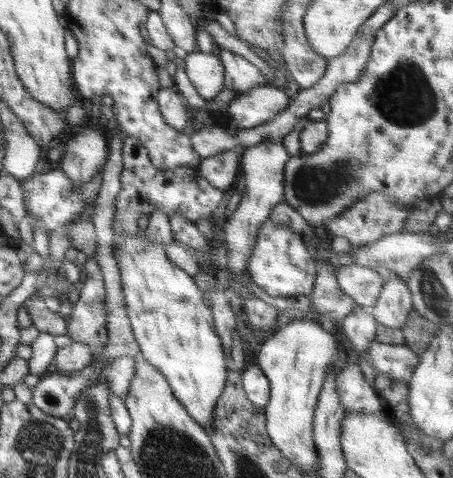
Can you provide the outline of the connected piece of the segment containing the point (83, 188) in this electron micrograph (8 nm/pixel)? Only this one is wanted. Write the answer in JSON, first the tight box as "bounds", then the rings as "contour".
{"bounds":[22,167,102,231],"contour":[[[59,167],[46,173],[31,175],[22,182],[24,208],[31,229],[36,227],[34,219],[47,231],[53,231],[60,225],[67,224],[77,217],[80,209],[90,206],[95,201],[102,184],[102,171],[96,173],[87,183],[74,187],[74,183]]]}

